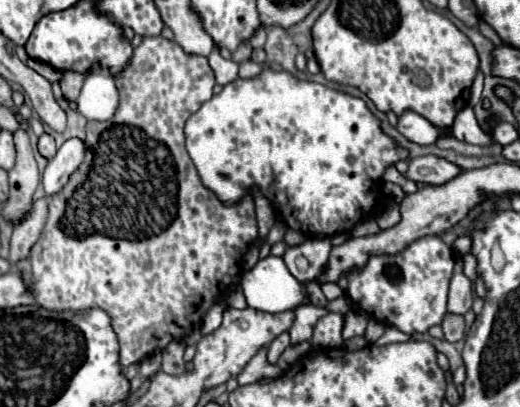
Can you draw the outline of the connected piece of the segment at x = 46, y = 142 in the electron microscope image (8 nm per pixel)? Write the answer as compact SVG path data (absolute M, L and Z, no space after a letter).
M43 134L43 136L39 138L39 152L41 152L47 160L51 160L51 158L55 156L57 148L55 148L55 140L53 140L53 136Z

